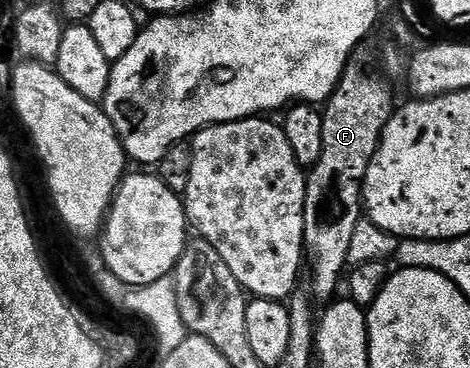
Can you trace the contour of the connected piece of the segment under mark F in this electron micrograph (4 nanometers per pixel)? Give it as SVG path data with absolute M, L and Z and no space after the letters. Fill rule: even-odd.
M364 50L357 51L348 61L340 83L336 86L330 99L323 105L324 121L322 122L322 158L307 173L306 206L304 207L304 251L307 263L312 263L312 284L310 291L317 301L328 302L337 295L336 287L341 287L342 277L349 267L348 255L350 242L354 239L354 230L362 219L362 201L364 199L364 179L366 170L378 150L380 140L386 130L386 122L392 117L392 88L389 81L376 73L371 64L372 56Z

